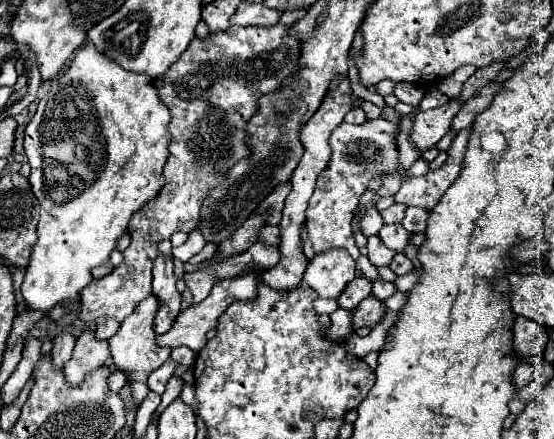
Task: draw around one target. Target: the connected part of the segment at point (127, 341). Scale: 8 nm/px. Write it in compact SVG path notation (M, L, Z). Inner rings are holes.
M148 295L136 307L136 311L122 321L118 333L108 341L114 365L118 369L122 369L124 373L132 375L132 399L134 399L134 403L142 403L142 399L148 393L148 385L146 385L148 375L154 369L158 369L170 357L170 349L160 349L160 347L156 347L156 341L154 341L156 339L156 335L154 335L154 315L156 315L158 307L160 305L158 305L156 295Z

